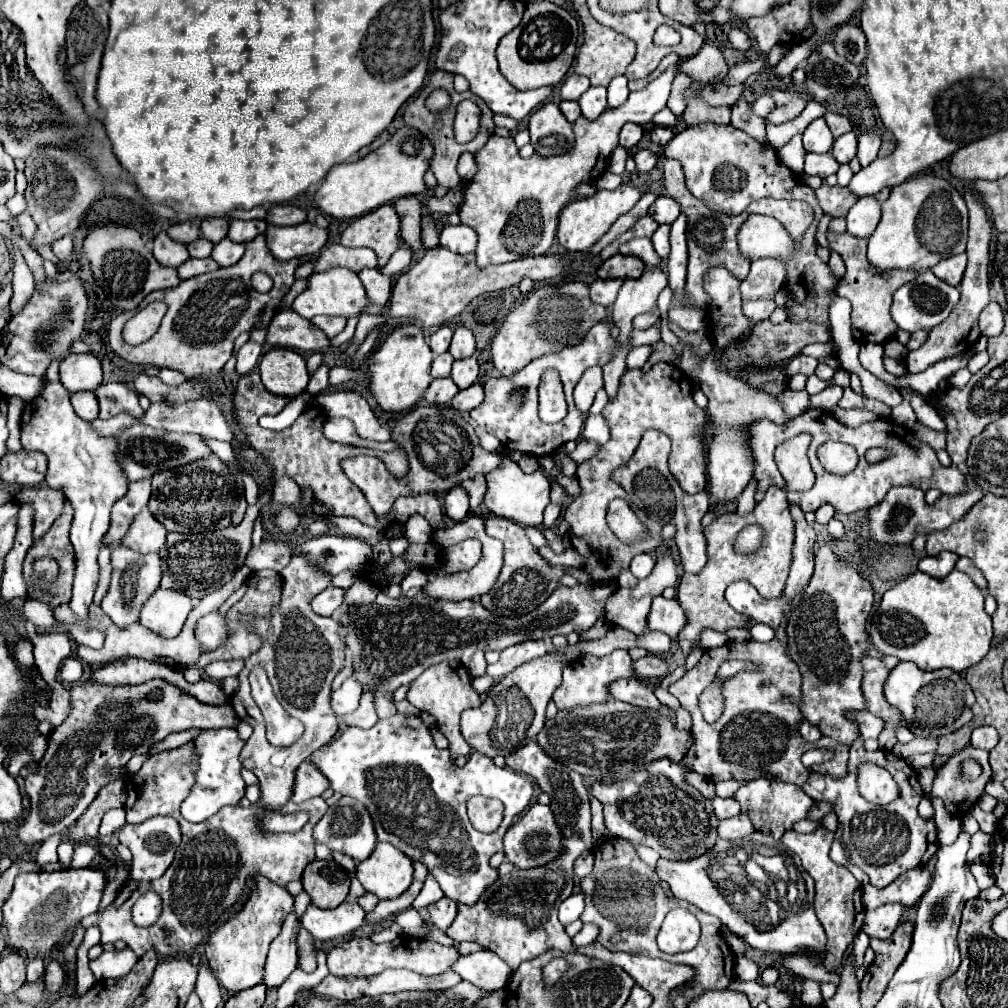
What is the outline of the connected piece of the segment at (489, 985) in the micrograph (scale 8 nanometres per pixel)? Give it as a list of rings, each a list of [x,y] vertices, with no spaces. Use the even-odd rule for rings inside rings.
[[[488,950],[462,956],[452,966],[452,970],[458,972],[464,980],[490,992],[506,988],[508,980],[512,978],[512,968],[508,968],[504,960],[500,960],[494,952]]]

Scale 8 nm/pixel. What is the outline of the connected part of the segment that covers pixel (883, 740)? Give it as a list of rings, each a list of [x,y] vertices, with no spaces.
[[[866,656],[862,662],[864,662],[862,688],[864,688],[864,698],[868,700],[868,710],[872,714],[884,718],[884,722],[886,722],[886,728],[884,728],[882,736],[878,738],[880,748],[892,750],[896,744],[896,728],[906,726],[906,724],[900,716],[900,710],[892,708],[892,704],[888,704],[884,700],[884,682],[886,682],[890,670],[884,666],[884,662],[880,658]]]

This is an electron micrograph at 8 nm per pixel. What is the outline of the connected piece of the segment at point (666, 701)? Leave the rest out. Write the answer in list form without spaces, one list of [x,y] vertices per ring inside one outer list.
[[[656,684],[656,690],[654,690],[654,694],[656,694],[656,698],[666,706],[666,708],[670,708],[672,712],[676,712],[678,710],[678,706],[680,706],[680,702],[668,692],[668,690],[664,690],[660,684]]]

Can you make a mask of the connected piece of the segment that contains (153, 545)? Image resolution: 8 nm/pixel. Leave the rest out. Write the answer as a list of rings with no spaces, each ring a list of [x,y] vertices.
[[[144,508],[134,522],[130,524],[128,534],[122,538],[122,544],[136,552],[158,552],[160,546],[166,542],[166,530],[164,526],[152,516],[148,508]]]

